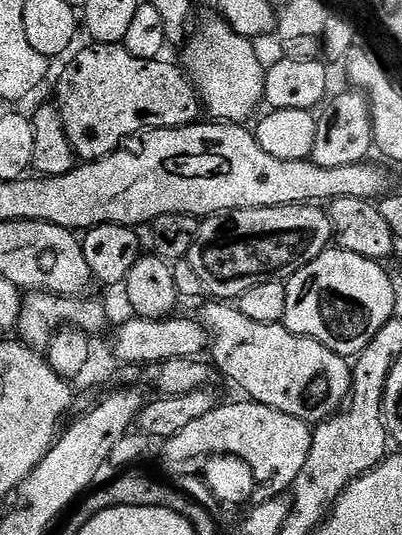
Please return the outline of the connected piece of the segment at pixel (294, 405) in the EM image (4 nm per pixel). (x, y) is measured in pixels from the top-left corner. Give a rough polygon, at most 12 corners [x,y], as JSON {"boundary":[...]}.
{"boundary":[[223,300],[197,318],[214,369],[308,424],[351,393],[352,363]]}

